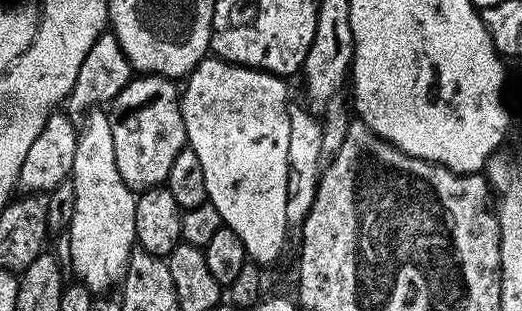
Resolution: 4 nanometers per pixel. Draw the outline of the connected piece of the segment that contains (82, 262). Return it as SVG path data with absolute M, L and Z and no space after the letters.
M93 110L88 113L88 116L89 121L86 122L85 128L83 124L83 129L78 135L77 145L75 146L75 162L73 163L73 174L71 179L77 197L75 198L75 214L69 223L67 237L69 236L69 256L73 259L74 270L77 271L76 279L89 287L90 292L94 294L105 294L110 290L116 289L118 285L124 281L129 255L134 252L135 245L137 244L137 235L135 234L135 206L137 205L137 196L127 185L125 185L123 178L119 178L119 166L115 166L115 141L111 139L111 122L109 121L108 111Z

